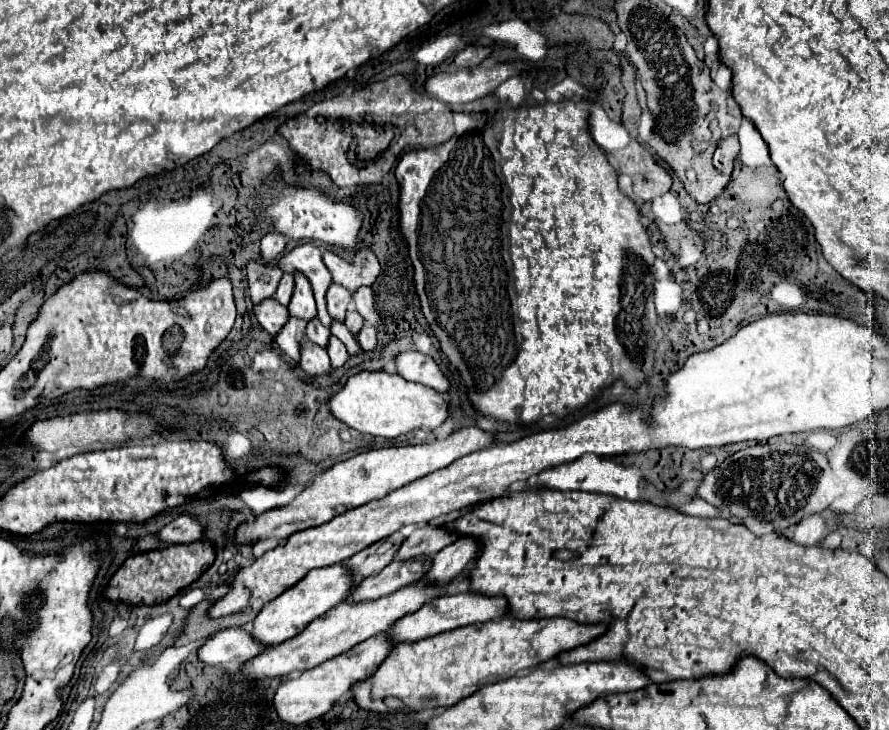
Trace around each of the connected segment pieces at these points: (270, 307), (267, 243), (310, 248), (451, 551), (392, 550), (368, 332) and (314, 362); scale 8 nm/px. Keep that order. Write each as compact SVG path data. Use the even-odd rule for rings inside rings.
M267 299L265 303L261 303L261 307L255 307L255 315L261 327L271 337L275 337L283 329L283 325L289 321L287 307L281 307L281 303L277 303L275 299Z
M275 231L267 233L261 239L261 261L263 263L273 263L275 259L279 259L279 255L285 251L285 237L277 235Z
M301 243L293 251L283 255L279 259L277 267L283 273L303 273L309 279L315 301L317 301L317 311L319 311L317 317L325 327L331 327L331 317L325 307L325 293L327 293L329 285L333 283L333 279L321 259L319 247L315 247L313 243Z
M461 535L455 543L447 545L433 557L431 569L425 575L425 579L437 579L437 583L447 583L449 579L463 573L467 569L469 561L473 563L481 551L481 547L477 543L479 541L475 537Z
M393 533L389 539L381 539L381 541L373 543L373 547L365 547L363 551L359 551L351 559L347 559L345 565L349 569L353 569L353 575L359 575L359 579L375 575L393 561L403 539L405 537L401 533Z
M365 323L365 327L357 335L357 339L359 339L363 351L373 351L377 347L377 331L373 327L369 327L369 323Z
M305 341L303 349L301 349L301 363L299 367L309 373L309 375L327 375L331 373L331 363L329 363L329 355L327 351L321 351L321 347Z

